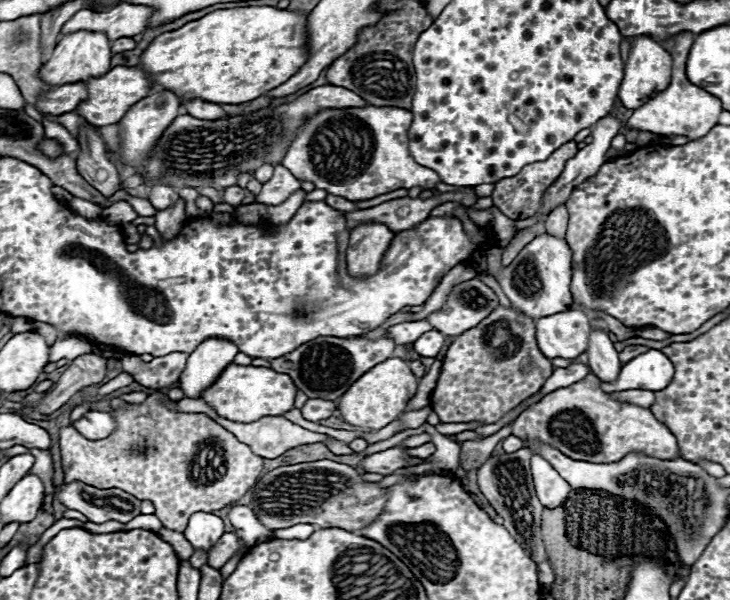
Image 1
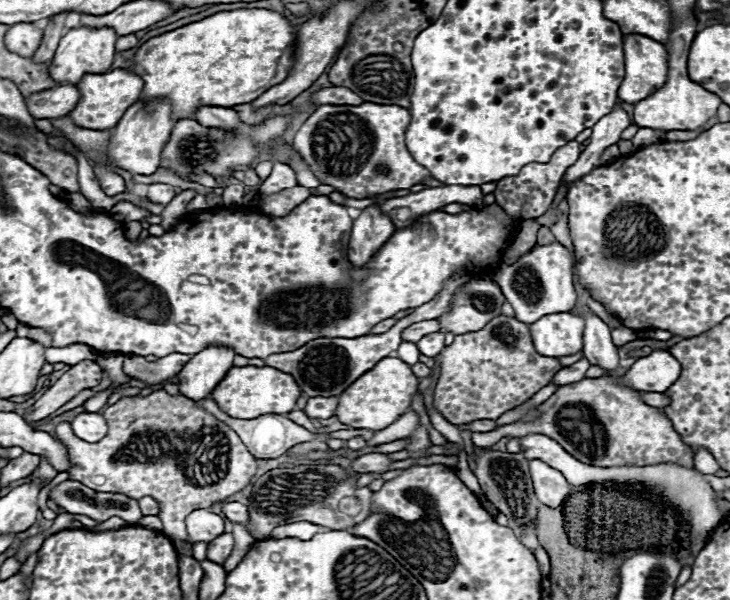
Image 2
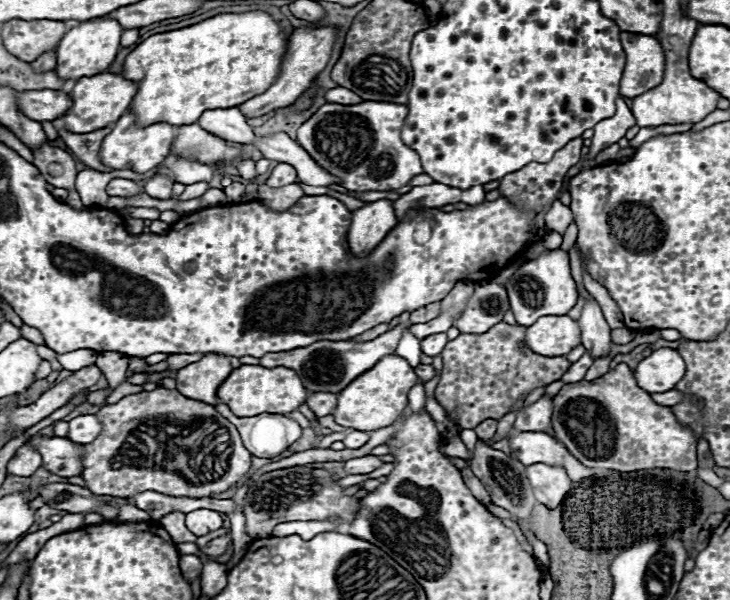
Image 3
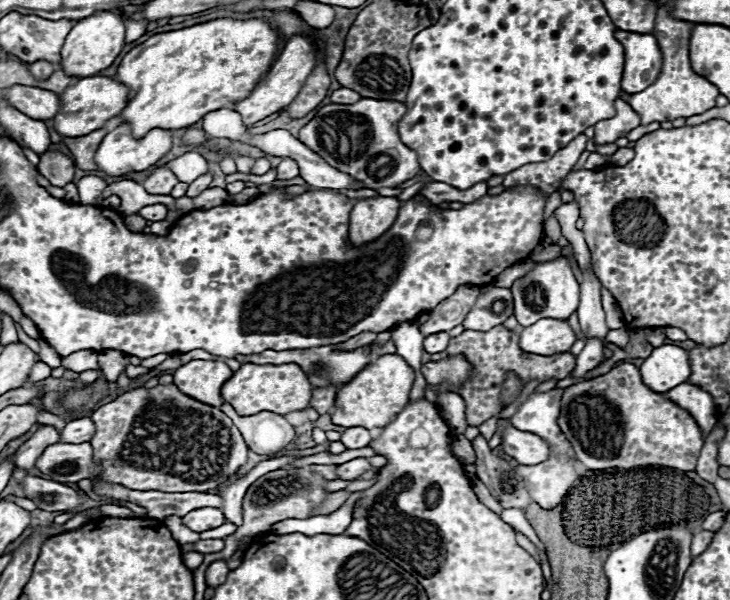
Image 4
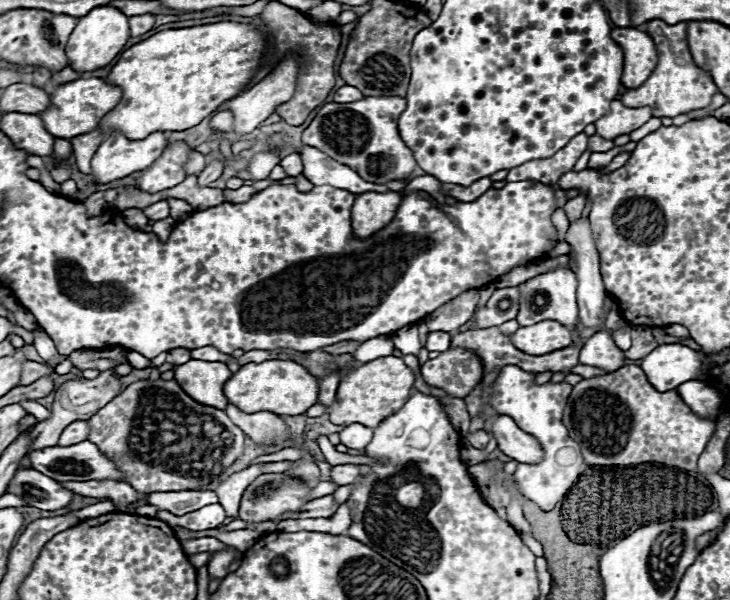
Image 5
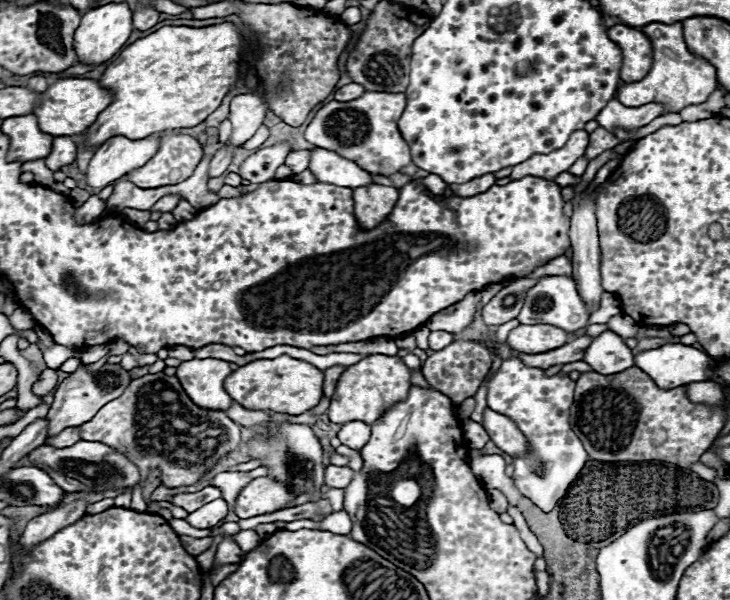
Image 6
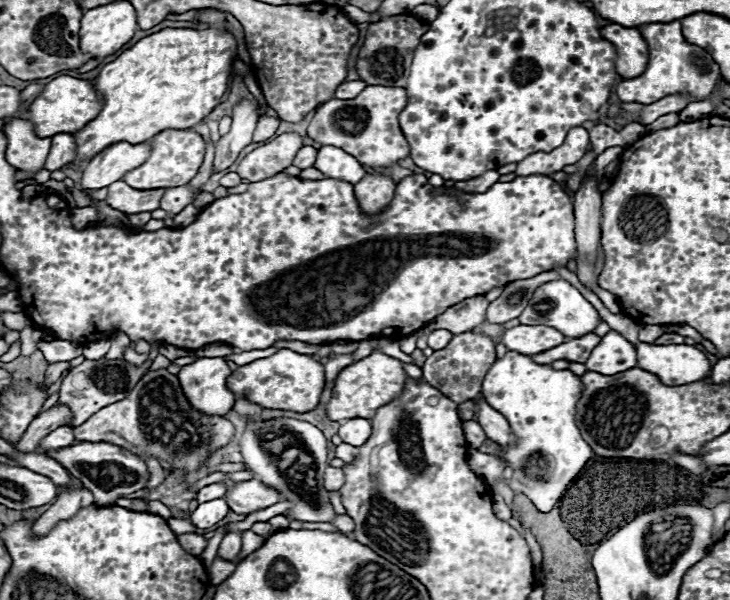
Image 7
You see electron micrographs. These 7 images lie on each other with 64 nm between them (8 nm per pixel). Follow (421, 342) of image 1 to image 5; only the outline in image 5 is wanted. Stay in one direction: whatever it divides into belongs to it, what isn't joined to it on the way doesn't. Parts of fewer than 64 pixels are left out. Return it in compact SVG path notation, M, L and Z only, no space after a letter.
M428 334L426 348L430 352L444 352L450 348L450 340L452 340L452 334Z

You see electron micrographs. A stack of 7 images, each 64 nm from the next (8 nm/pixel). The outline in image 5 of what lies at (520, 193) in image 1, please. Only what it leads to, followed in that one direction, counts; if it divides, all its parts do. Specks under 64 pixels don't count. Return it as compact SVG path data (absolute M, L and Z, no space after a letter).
M582 132L582 134L576 134L562 150L558 150L554 156L550 158L540 158L540 160L530 160L530 162L524 162L522 166L516 166L508 172L508 178L506 182L518 182L518 180L536 180L536 182L542 182L542 184L550 184L550 186L556 186L558 184L558 178L566 172L572 170L572 166L576 164L576 160L584 154L586 150L586 144L588 144L588 136Z

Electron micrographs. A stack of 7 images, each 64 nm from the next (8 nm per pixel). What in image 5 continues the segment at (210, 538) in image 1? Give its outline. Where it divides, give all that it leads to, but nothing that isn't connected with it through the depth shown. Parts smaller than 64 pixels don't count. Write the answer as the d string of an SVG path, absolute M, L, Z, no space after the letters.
M216 502L216 504L208 504L200 510L188 512L184 516L175 516L165 510L160 511L157 513L157 518L171 527L179 525L188 528L188 530L210 530L210 528L218 528L224 522L226 512L224 512L222 504Z

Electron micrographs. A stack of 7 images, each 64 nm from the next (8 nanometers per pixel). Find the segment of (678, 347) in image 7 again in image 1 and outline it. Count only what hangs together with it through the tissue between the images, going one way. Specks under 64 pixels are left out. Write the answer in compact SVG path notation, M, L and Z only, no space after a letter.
M648 350L624 364L614 384L606 384L610 392L620 390L664 390L674 378L674 364L660 350Z

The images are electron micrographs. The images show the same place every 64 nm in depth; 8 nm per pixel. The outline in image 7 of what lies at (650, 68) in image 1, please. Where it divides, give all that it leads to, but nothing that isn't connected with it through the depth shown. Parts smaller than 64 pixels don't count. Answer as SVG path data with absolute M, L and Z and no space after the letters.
M608 24L600 28L600 34L616 48L616 70L622 78L634 78L646 70L646 42L636 28L624 28L618 24Z

